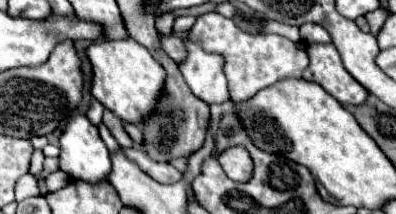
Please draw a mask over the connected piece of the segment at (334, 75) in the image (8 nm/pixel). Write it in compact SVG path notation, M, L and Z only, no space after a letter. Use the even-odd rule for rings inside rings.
M312 43L306 51L310 55L310 65L302 73L306 81L318 83L342 105L360 105L366 101L368 91L344 69L332 43Z

